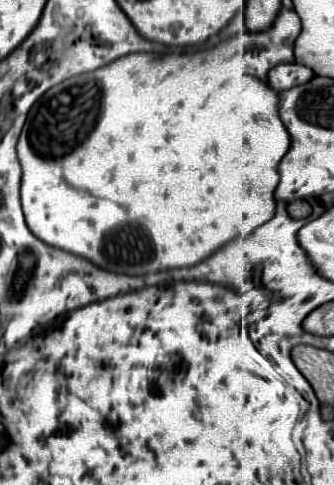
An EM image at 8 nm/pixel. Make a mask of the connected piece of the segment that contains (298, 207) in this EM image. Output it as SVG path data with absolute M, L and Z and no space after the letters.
M294 200L288 204L288 214L294 218L306 218L310 212L312 212L312 208L306 200Z

